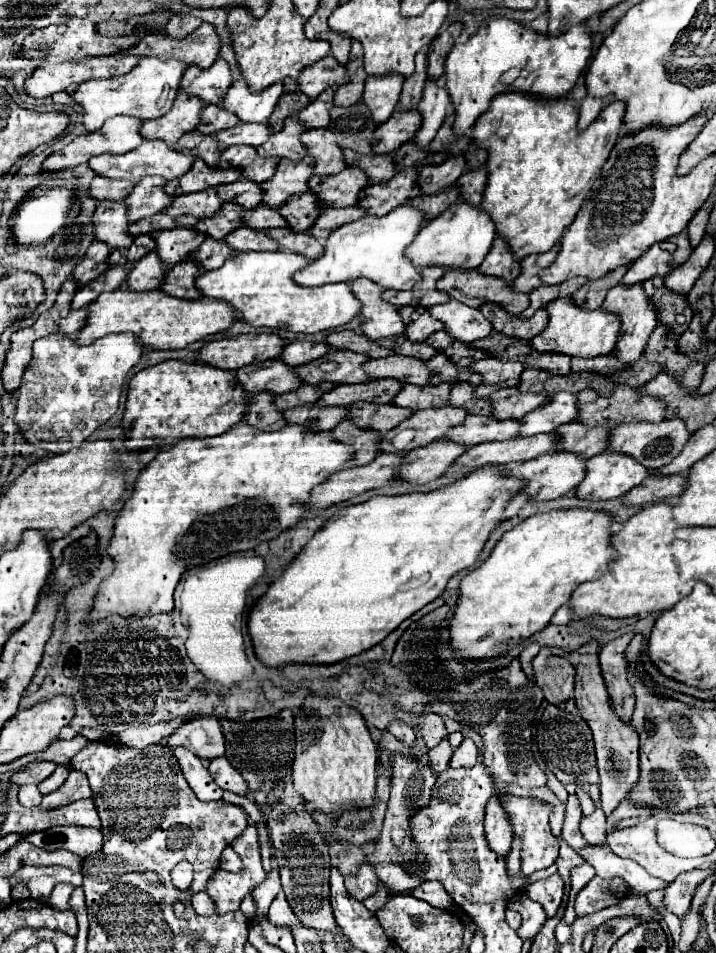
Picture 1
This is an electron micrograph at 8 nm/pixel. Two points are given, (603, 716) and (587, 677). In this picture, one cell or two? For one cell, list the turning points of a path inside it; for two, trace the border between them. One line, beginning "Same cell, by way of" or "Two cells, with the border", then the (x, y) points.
Same cell, by way of (592, 697)

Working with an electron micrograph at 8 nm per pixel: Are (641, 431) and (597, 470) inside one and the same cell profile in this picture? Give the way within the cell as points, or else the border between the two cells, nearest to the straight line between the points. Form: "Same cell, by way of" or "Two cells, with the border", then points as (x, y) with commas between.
Two cells, with the border (607, 451), (611, 453), (631, 455), (632, 458), (636, 459), (636, 462), (643, 464), (650, 472)

